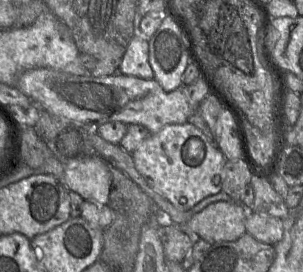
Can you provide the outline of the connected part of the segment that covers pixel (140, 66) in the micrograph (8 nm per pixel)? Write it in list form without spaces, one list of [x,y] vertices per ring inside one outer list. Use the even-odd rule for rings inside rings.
[[[140,34],[134,35],[127,46],[118,73],[150,80],[154,78],[154,72],[148,60],[148,40]]]

